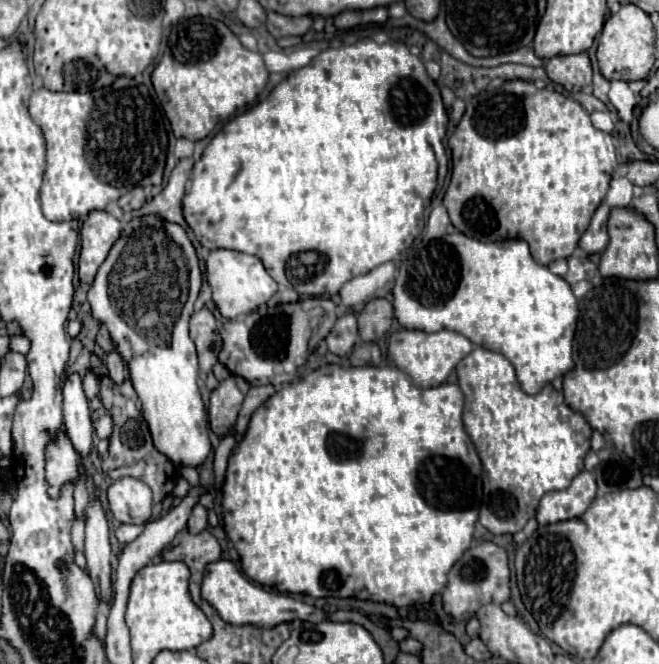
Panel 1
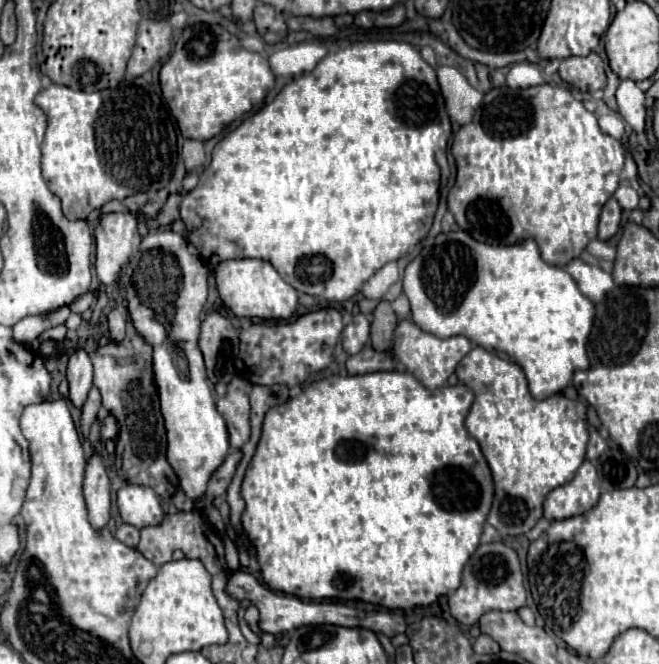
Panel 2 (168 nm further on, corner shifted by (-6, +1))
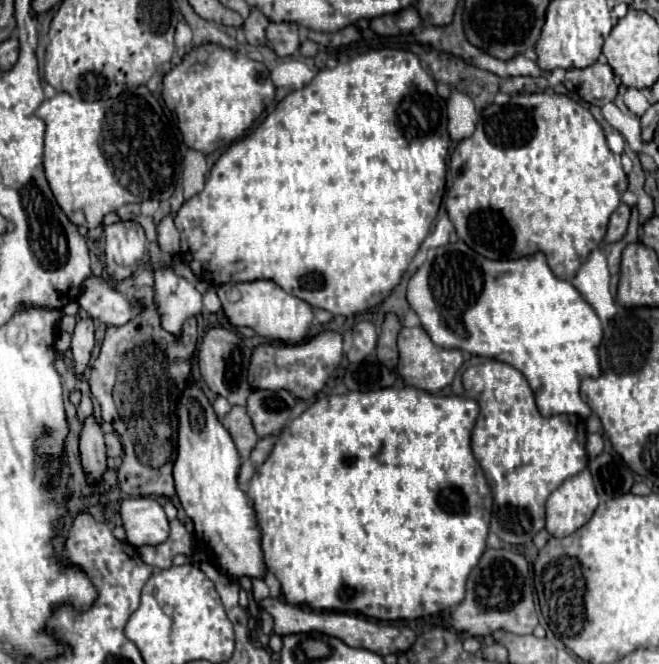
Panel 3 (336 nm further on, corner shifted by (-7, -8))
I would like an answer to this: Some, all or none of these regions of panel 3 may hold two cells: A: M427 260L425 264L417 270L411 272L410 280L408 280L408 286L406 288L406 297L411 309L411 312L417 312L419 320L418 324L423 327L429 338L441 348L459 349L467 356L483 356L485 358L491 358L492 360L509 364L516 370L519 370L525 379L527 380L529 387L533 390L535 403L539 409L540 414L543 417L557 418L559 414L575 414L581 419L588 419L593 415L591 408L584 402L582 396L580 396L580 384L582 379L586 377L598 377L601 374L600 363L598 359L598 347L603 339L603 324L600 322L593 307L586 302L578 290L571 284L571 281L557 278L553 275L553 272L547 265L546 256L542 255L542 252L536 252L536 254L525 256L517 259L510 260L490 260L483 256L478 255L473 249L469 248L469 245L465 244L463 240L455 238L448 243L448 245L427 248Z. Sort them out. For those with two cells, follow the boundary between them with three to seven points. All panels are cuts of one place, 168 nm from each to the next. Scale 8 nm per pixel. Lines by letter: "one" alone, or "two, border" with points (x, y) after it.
A: one

